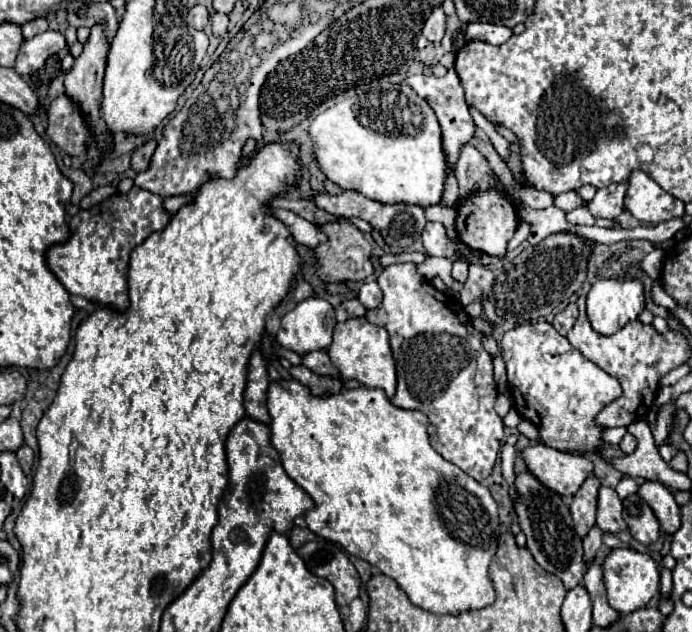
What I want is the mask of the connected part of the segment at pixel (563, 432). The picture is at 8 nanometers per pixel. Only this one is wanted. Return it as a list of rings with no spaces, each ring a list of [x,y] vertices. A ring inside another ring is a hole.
[[[548,322],[525,323],[506,332],[500,354],[506,362],[514,408],[538,426],[540,440],[546,446],[564,452],[590,452],[594,446],[602,446],[602,428],[596,426],[594,416],[622,396],[622,386],[614,376],[586,360]]]

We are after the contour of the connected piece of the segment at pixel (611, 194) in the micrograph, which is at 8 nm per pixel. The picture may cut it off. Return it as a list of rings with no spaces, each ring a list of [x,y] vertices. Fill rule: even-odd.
[[[610,184],[606,188],[600,188],[594,196],[594,200],[588,204],[588,210],[596,218],[616,220],[624,210],[624,196],[626,196],[628,184]]]

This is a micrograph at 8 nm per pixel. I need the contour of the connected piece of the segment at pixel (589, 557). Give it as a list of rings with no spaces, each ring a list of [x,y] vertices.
[[[594,526],[588,536],[584,538],[584,564],[592,564],[592,560],[596,558],[596,552],[602,546],[602,530],[598,526]]]

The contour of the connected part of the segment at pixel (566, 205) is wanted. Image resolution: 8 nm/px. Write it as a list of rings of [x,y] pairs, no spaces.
[[[576,192],[558,194],[558,196],[554,198],[554,206],[556,206],[556,208],[560,208],[560,210],[564,210],[564,212],[570,212],[570,210],[574,210],[574,208],[582,206],[582,204],[584,204],[584,202],[582,202],[582,198],[580,198]]]

